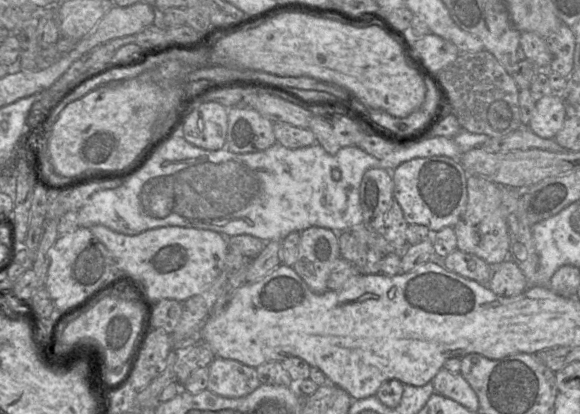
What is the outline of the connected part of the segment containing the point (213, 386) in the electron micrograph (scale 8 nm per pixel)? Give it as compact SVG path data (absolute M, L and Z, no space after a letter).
M215 357L208 372L206 390L226 398L244 397L261 385L255 368L235 360Z

